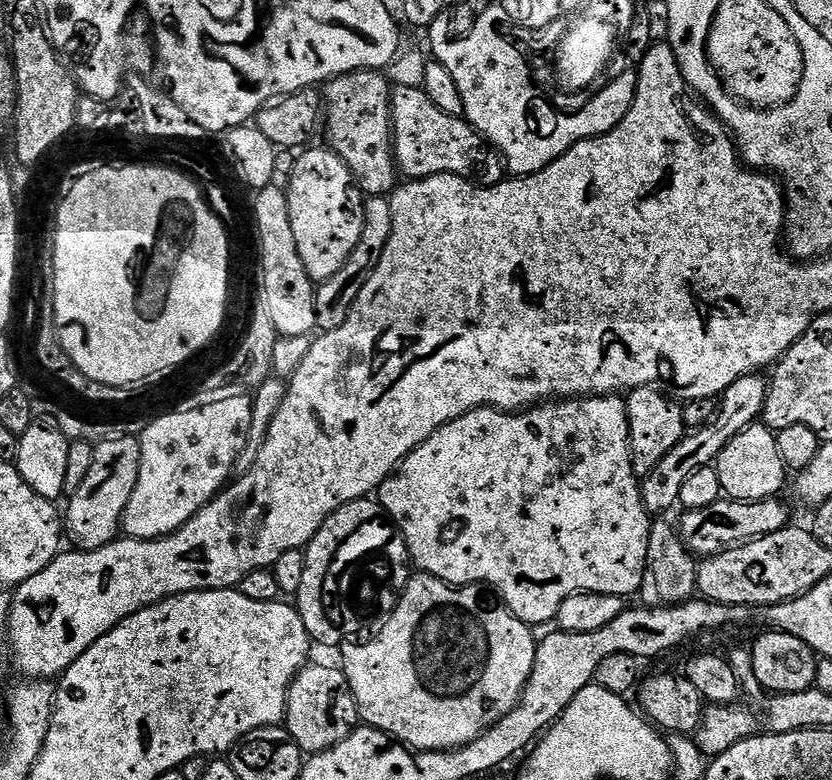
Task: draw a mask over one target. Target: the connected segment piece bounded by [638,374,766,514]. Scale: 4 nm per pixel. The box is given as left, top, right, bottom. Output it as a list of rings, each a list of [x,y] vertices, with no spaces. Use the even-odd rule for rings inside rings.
[[[756,374],[744,375],[721,392],[716,407],[716,413],[711,420],[698,429],[682,436],[655,467],[649,469],[638,482],[640,502],[645,511],[650,514],[664,514],[679,503],[682,482],[686,476],[700,467],[709,467],[715,461],[718,453],[725,448],[725,442],[730,437],[740,433],[747,424],[757,423],[758,417],[764,411],[765,381]]]

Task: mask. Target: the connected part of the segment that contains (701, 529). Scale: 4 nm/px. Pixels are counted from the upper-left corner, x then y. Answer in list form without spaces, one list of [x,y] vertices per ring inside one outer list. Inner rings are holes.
[[[721,498],[710,506],[690,508],[683,513],[678,535],[681,543],[696,558],[715,556],[717,552],[750,540],[759,540],[789,527],[788,508],[780,498],[766,500],[729,500]]]

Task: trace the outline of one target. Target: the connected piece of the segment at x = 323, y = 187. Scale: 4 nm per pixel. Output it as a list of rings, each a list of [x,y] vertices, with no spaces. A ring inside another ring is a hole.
[[[328,146],[311,148],[297,155],[301,156],[292,168],[286,191],[298,258],[302,258],[302,266],[306,266],[306,274],[310,274],[312,281],[323,282],[342,270],[346,258],[350,258],[362,238],[365,197],[337,152]]]

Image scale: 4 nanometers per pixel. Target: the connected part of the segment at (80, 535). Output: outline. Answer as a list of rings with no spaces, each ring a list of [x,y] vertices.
[[[113,436],[106,440],[101,440],[93,447],[90,470],[86,473],[86,478],[82,486],[73,496],[67,497],[68,513],[65,511],[62,516],[62,528],[66,533],[73,549],[82,552],[93,552],[102,546],[112,543],[122,532],[122,521],[124,511],[130,502],[130,494],[134,494],[134,486],[138,482],[138,470],[140,469],[140,441],[134,436]]]

